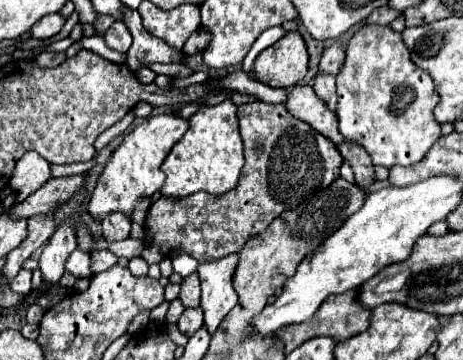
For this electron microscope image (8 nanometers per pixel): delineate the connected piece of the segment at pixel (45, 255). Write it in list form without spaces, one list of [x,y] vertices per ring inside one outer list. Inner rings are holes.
[[[66,217],[56,227],[56,231],[52,233],[52,237],[48,239],[48,243],[42,249],[42,255],[38,261],[42,279],[56,285],[64,273],[64,259],[72,251],[74,251],[74,225],[72,225],[72,219]]]

